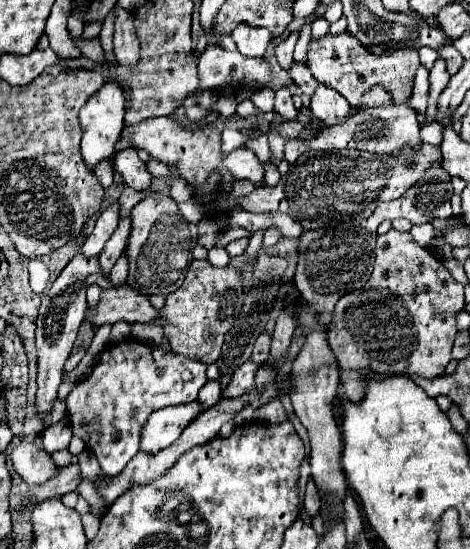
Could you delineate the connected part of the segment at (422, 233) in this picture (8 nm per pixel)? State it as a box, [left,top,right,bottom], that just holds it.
[410,223,438,247]

